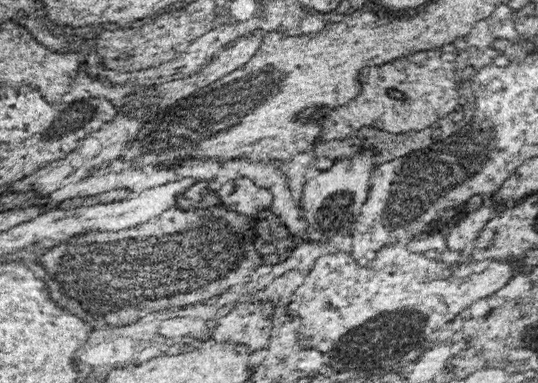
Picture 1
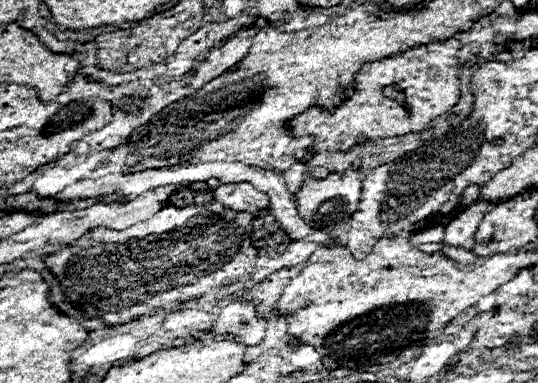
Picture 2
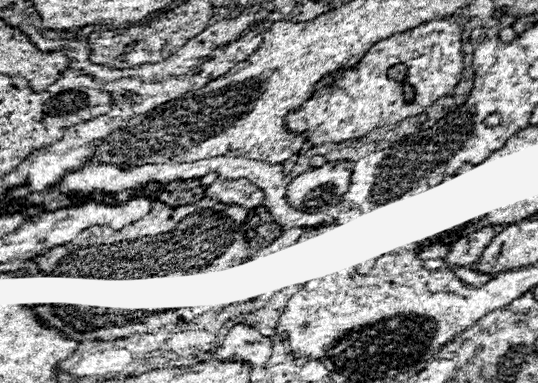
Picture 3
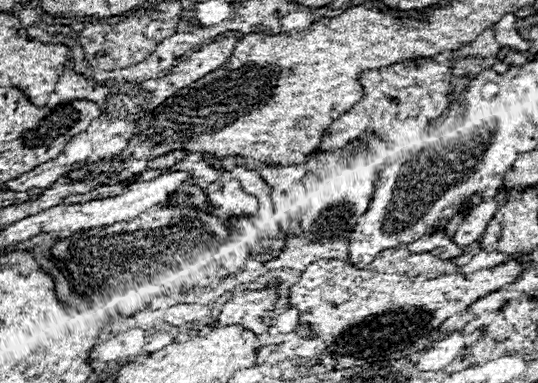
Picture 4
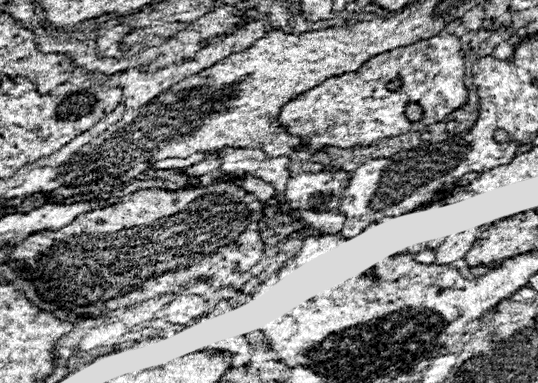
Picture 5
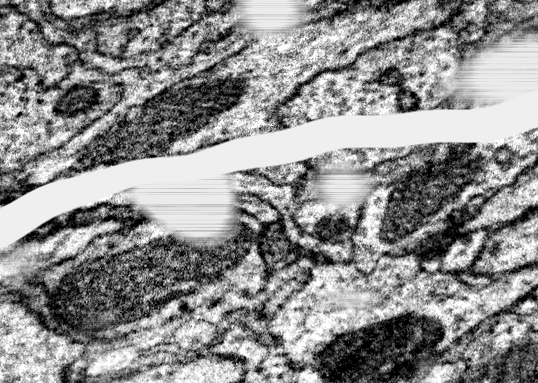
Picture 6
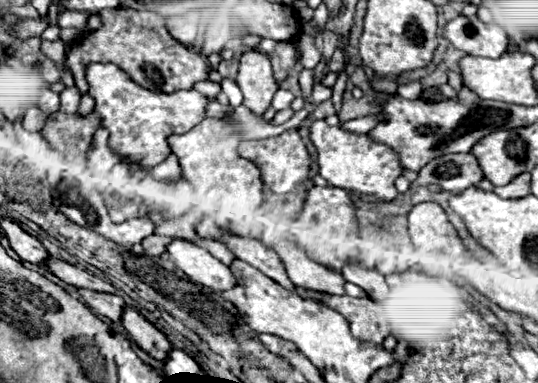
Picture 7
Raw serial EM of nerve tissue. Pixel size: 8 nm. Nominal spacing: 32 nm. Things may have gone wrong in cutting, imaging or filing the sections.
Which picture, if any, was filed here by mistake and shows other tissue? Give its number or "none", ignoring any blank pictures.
7

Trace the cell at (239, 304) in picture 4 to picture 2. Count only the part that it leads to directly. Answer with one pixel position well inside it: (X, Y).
(238, 318)

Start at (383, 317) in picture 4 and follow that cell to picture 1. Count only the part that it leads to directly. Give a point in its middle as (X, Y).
(363, 317)

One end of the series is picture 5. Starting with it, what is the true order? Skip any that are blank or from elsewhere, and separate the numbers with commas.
5, 6, 3, 2, 1, 4

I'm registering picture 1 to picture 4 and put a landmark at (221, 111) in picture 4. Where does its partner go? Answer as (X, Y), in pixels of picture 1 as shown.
(234, 111)

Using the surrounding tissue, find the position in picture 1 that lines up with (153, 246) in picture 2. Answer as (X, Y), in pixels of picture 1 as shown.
(154, 249)

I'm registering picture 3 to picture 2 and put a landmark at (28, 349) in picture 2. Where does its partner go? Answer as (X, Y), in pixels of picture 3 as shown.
(17, 357)

